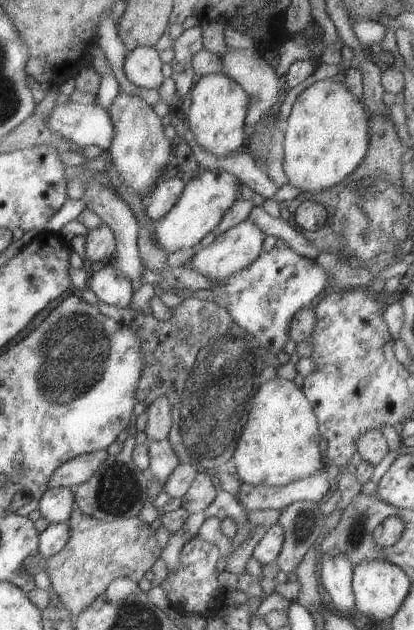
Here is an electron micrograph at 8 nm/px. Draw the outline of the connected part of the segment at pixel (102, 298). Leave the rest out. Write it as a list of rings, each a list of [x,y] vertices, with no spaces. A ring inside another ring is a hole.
[[[111,261],[88,274],[86,287],[94,292],[97,304],[106,303],[115,307],[126,307],[133,293],[131,282],[115,269]]]

